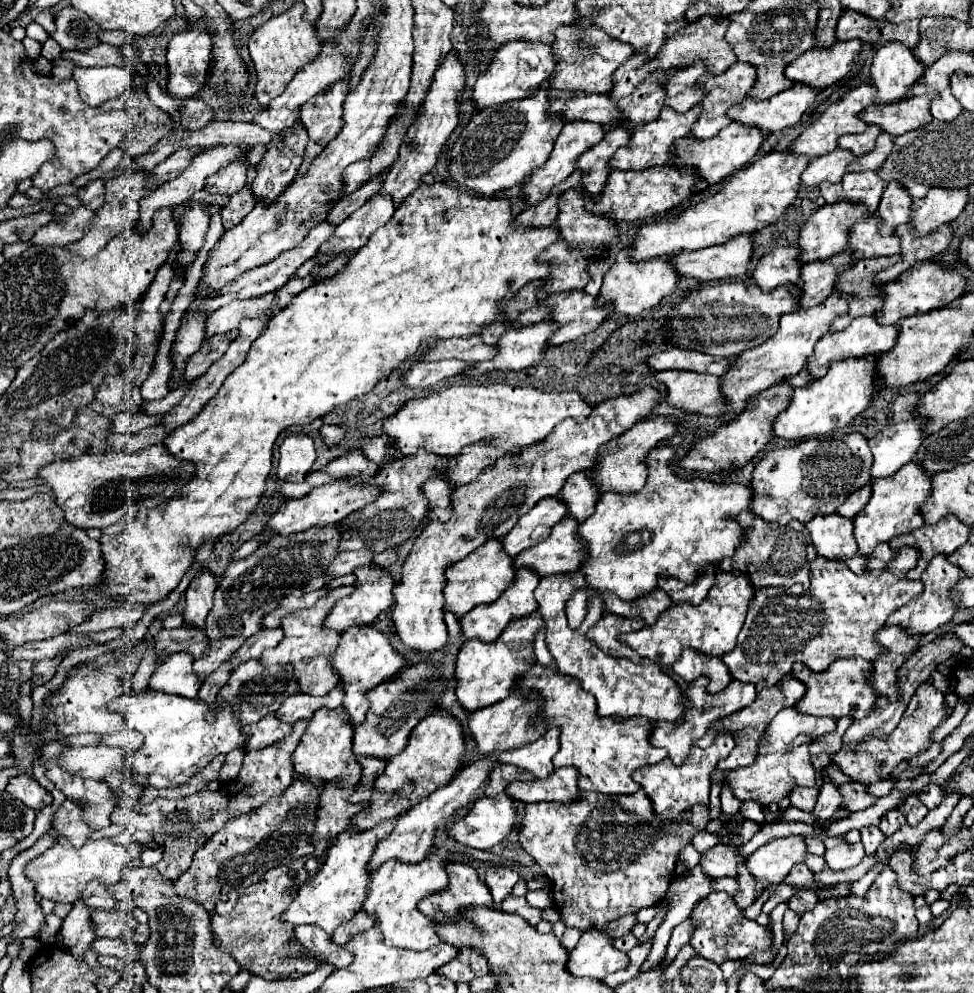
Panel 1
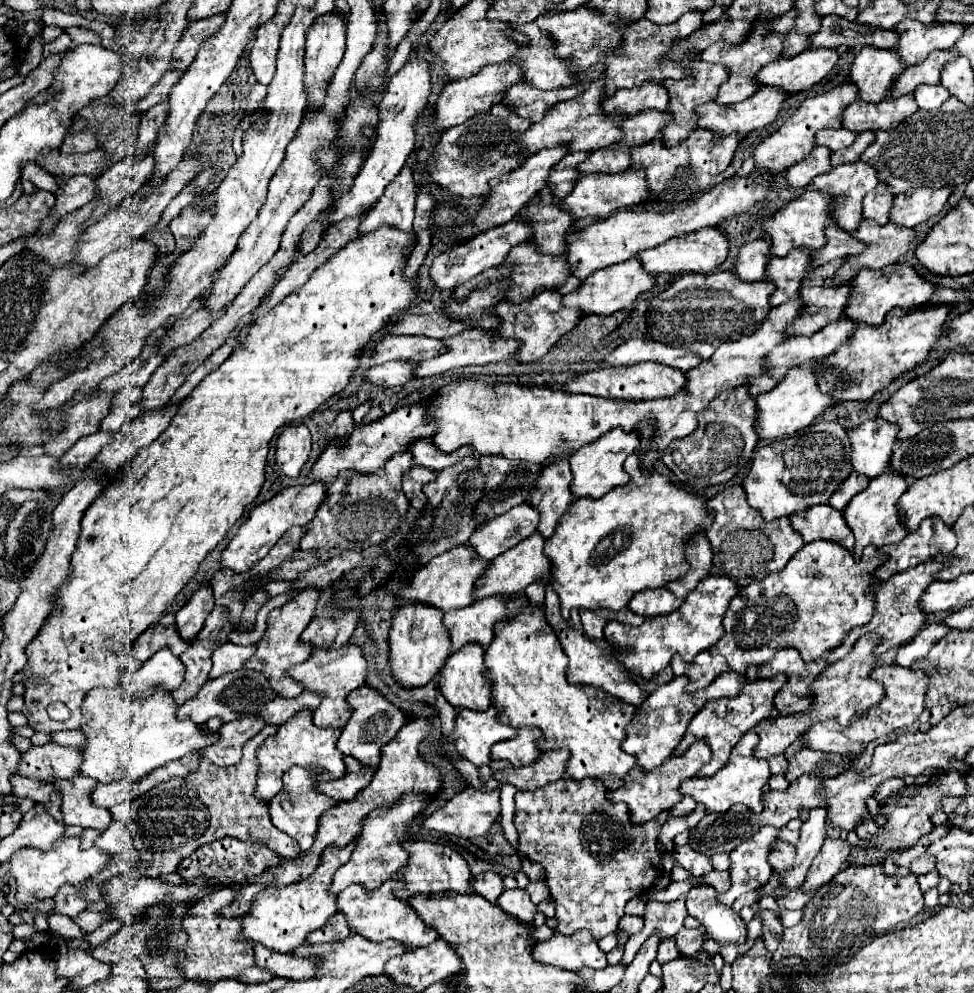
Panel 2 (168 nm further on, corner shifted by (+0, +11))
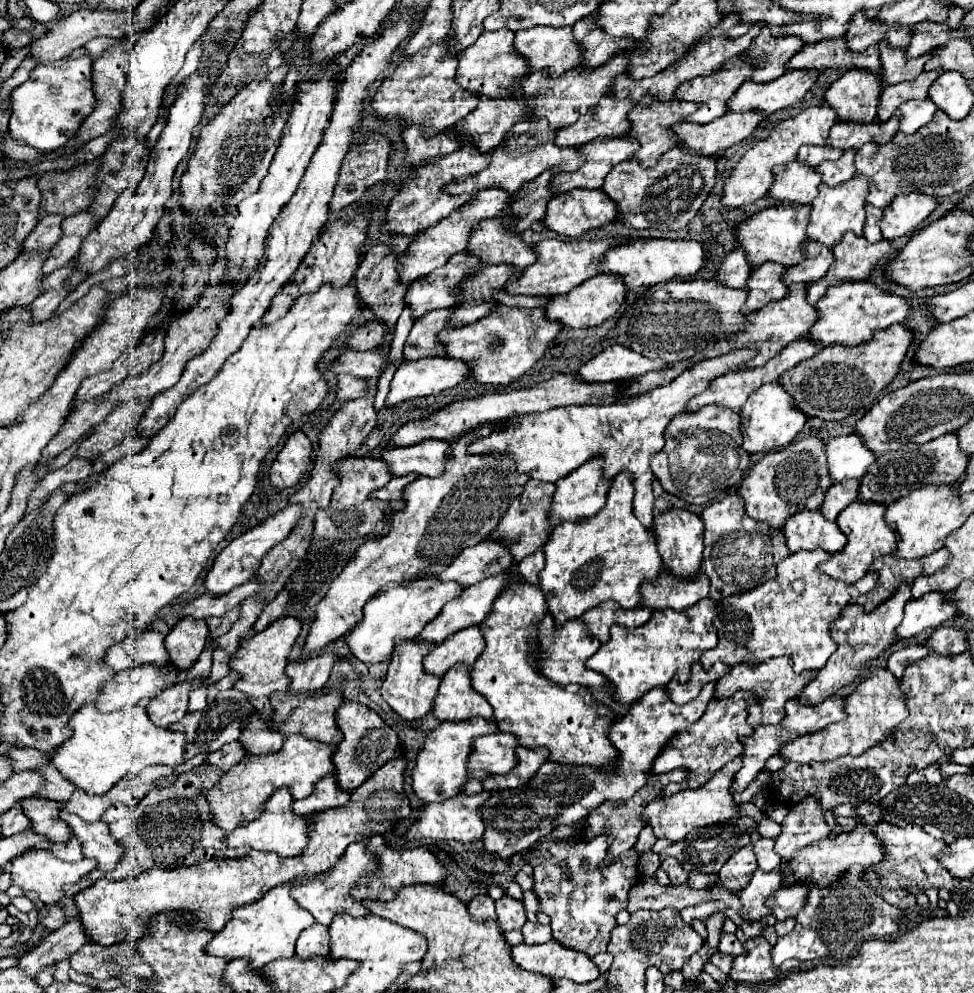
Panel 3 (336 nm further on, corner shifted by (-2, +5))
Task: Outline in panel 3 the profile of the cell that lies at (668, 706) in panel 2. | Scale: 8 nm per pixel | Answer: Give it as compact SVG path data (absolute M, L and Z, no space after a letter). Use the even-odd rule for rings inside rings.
M714 682L706 684L700 694L684 704L684 706L676 706L668 696L666 696L666 690L664 688L656 688L656 690L650 690L648 694L644 694L640 700L636 700L628 714L618 718L610 732L608 732L608 738L612 742L612 746L616 746L618 750L618 760L612 768L592 768L592 766L564 766L564 764L558 764L558 762L544 762L540 766L540 770L520 788L510 788L510 790L498 790L498 792L492 792L490 798L480 806L480 812L482 812L482 820L486 824L486 830L484 830L484 836L482 836L482 842L484 842L484 850L488 854L496 854L498 858L510 858L518 852L524 852L528 850L534 842L542 840L544 836L548 836L552 830L556 830L558 826L570 826L574 822L578 822L580 818L584 818L588 812L592 812L594 808L598 808L602 802L610 800L610 802L618 802L618 800L628 800L634 796L636 790L640 790L646 780L648 780L648 768L652 766L654 758L660 754L660 750L666 746L666 742L678 732L678 730L686 730L688 726L692 726L706 710L708 702L714 698Z

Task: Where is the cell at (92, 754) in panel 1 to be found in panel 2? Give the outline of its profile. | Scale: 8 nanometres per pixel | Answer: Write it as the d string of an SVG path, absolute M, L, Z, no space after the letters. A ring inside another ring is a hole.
M48 742L44 746L32 746L22 754L18 774L34 776L42 782L54 778L74 778L82 764L82 746L60 746Z

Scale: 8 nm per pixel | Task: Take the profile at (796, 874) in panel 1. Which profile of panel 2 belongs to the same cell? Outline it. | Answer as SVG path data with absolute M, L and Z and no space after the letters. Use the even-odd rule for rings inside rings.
M780 840L778 844L774 844L774 854L770 854L770 864L774 866L776 872L786 872L794 866L794 858L796 858L796 848Z

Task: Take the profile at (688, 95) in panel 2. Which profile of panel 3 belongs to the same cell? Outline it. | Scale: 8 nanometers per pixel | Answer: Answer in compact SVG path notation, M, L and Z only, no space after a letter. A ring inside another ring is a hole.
M668 100L668 102L652 102L648 108L646 106L634 106L630 112L628 112L628 120L630 120L630 130L626 136L634 138L640 142L640 148L634 152L634 160L648 168L648 166L654 166L658 156L664 154L666 150L674 148L676 146L676 138L672 138L672 124L680 122L684 116L692 114L696 110L696 104L694 102L676 102L676 100Z

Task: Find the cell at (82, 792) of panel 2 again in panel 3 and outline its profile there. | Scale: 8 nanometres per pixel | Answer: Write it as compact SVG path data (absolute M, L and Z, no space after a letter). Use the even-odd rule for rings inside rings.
M60 812L60 816L82 842L82 854L98 862L98 870L108 872L116 868L118 860L122 858L122 846L110 836L110 830L104 826L104 822L84 822L82 818L64 812Z

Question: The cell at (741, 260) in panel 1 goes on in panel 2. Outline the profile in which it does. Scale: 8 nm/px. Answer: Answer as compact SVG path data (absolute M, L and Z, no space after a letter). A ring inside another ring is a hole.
M706 228L706 232L694 232L690 236L680 236L674 240L666 240L666 244L660 244L658 248L650 248L646 252L640 252L638 258L646 272L650 274L710 274L714 268L718 268L726 258L730 250L730 238L720 228Z

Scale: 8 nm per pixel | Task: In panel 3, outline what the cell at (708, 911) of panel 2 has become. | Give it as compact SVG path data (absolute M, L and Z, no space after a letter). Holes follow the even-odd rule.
M722 934L720 944L718 944L718 952L730 954L730 956L740 956L744 952L744 946L740 944L740 940L734 934Z

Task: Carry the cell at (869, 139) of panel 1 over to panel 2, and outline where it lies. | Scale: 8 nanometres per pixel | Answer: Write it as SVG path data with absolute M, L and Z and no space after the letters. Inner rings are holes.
M826 128L822 132L818 132L818 146L828 146L830 150L842 150L846 146L852 146L856 142L858 132L850 132L846 128Z

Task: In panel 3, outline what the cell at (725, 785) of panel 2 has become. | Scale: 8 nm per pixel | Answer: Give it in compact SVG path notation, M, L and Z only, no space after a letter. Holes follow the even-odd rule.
M738 756L736 760L728 762L728 766L722 766L704 786L700 786L696 790L682 790L668 798L656 798L654 802L650 802L644 808L640 818L644 820L644 824L652 826L656 838L668 838L672 842L684 840L686 834L694 828L704 828L710 824L718 824L718 822L736 818L738 806L732 802L732 794L728 794L728 786L732 784L732 774L736 774L736 768L740 768L740 760L742 758Z

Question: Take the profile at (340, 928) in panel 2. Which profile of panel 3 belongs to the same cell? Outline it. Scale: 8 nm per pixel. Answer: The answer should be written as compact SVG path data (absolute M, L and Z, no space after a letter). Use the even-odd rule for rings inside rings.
M320 924L308 926L296 940L296 956L304 960L326 954L328 954L328 928Z

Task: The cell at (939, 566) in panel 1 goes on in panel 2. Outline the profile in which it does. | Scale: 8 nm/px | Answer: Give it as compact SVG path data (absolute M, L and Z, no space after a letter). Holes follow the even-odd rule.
M928 560L926 564L918 564L918 568L898 572L890 580L882 582L882 588L878 588L878 604L874 610L874 618L868 624L868 632L874 632L882 638L878 646L880 650L876 654L882 654L890 648L898 648L910 642L920 632L920 628L926 622L926 612L922 608L922 594L936 580L936 574L940 572L940 568L942 568L940 562Z

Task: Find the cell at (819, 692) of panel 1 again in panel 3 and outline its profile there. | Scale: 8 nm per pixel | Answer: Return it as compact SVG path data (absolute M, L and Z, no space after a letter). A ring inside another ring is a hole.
M772 658L766 660L762 664L736 664L730 668L728 674L724 674L718 682L716 682L716 690L714 690L714 698L730 698L734 692L744 690L744 692L752 692L756 694L756 702L750 704L748 708L748 724L752 728L756 728L758 724L778 724L780 718L784 718L785 703L798 696L802 692L804 686L816 676L817 670L806 671L796 674L793 671L793 661L790 658Z

